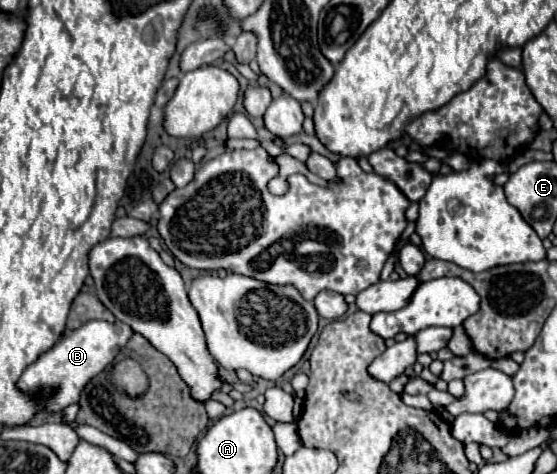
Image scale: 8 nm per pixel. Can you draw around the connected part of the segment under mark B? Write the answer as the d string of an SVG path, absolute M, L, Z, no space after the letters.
M87 321L79 329L71 331L71 335L65 335L55 347L51 347L47 353L43 353L33 365L29 365L29 369L25 369L25 373L21 375L17 387L25 393L37 393L41 389L59 387L59 391L49 397L45 409L47 411L61 411L63 407L79 401L81 389L97 373L101 373L107 365L113 363L113 359L117 357L117 353L129 341L131 335L133 335L133 331L129 329L129 325L125 325L121 321L115 321L115 323Z

